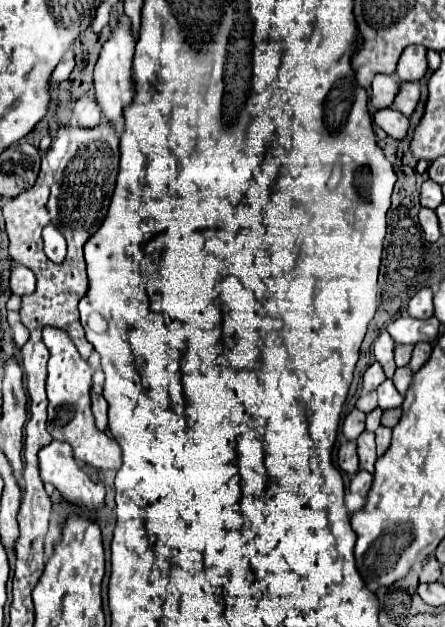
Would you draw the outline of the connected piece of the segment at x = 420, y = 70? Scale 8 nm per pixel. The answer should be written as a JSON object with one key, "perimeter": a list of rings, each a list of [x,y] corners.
{"perimeter":[[[411,44],[411,46],[407,46],[401,52],[401,58],[399,58],[399,64],[397,64],[399,80],[415,82],[415,80],[423,78],[425,70],[427,70],[425,52],[427,52],[427,48],[425,46],[417,46],[417,44]]]}

